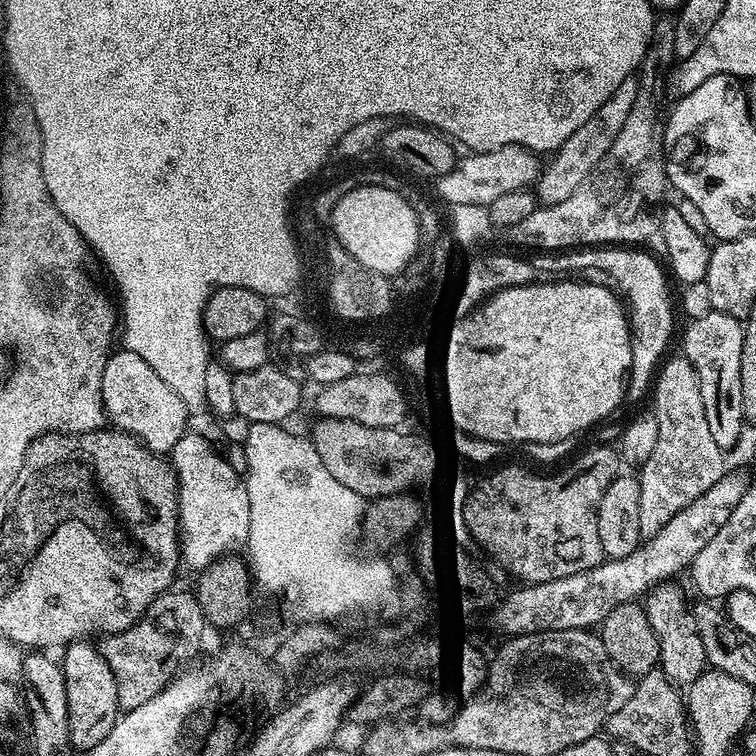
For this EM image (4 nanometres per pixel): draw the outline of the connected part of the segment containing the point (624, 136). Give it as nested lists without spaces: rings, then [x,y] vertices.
[[[657,15],[652,41],[638,69],[638,98],[634,98],[634,106],[630,106],[630,115],[622,122],[614,146],[606,150],[602,162],[592,165],[582,186],[578,186],[570,198],[562,198],[557,204],[537,206],[516,224],[514,235],[518,243],[529,244],[536,248],[534,250],[621,245],[643,246],[653,253],[664,253],[666,242],[662,238],[660,214],[665,203],[664,188],[669,187],[669,182],[664,173],[660,107],[664,104],[664,84],[666,88],[677,59],[675,29],[675,15]]]

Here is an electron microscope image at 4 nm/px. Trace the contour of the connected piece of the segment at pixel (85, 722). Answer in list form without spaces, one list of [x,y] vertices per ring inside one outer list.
[[[77,638],[63,649],[64,660],[62,659],[62,667],[66,678],[70,742],[77,753],[90,754],[94,750],[94,746],[98,746],[98,742],[102,742],[102,738],[106,738],[106,734],[110,734],[110,730],[114,730],[116,721],[122,715],[122,709],[118,702],[118,686],[114,682],[114,670],[110,670],[103,651],[97,645],[95,648],[94,645],[87,644],[84,640],[87,639]]]

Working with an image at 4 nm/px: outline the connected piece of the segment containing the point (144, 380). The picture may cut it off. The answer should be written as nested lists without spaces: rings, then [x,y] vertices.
[[[120,348],[109,355],[100,379],[100,397],[107,421],[117,431],[130,433],[157,454],[171,453],[187,431],[190,409],[138,354],[128,349]]]

